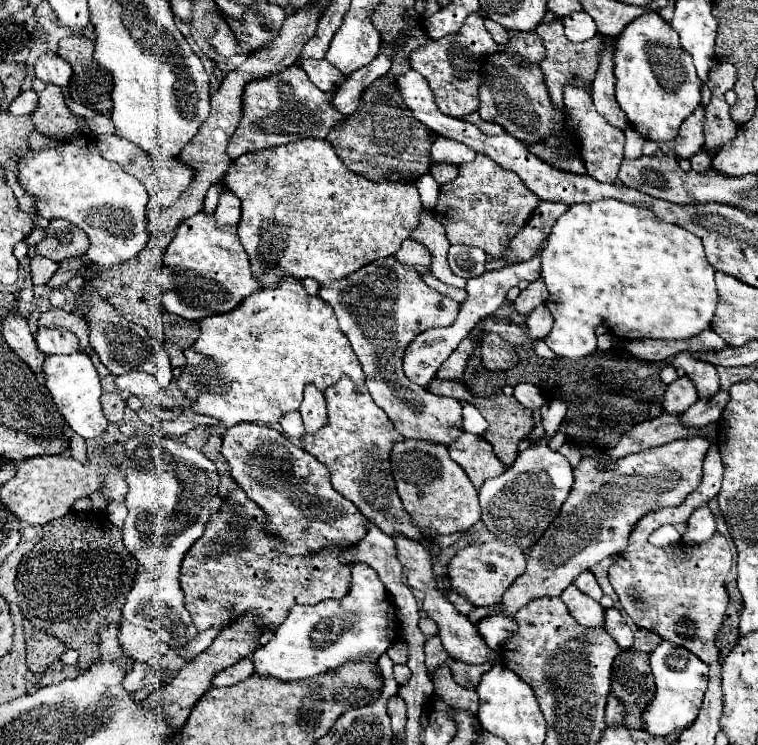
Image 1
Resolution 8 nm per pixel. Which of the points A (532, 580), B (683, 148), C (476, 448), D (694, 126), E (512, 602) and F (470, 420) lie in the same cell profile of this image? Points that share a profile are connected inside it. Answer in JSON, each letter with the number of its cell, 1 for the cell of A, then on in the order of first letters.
{"A":1,"B":2,"C":3,"D":2,"E":1,"F":4}

